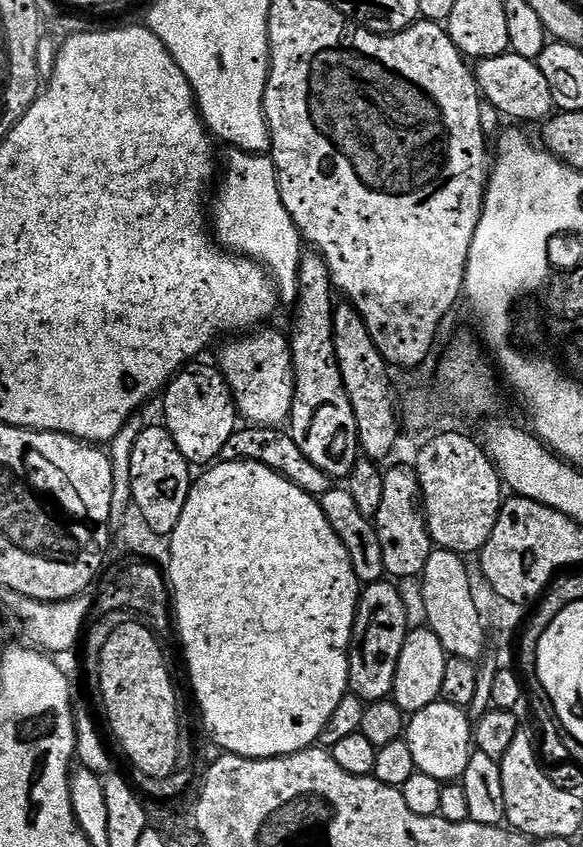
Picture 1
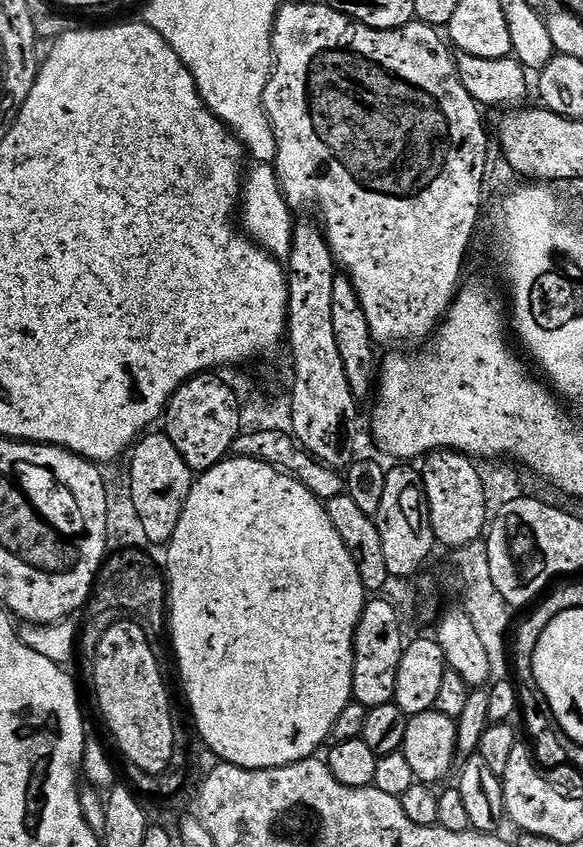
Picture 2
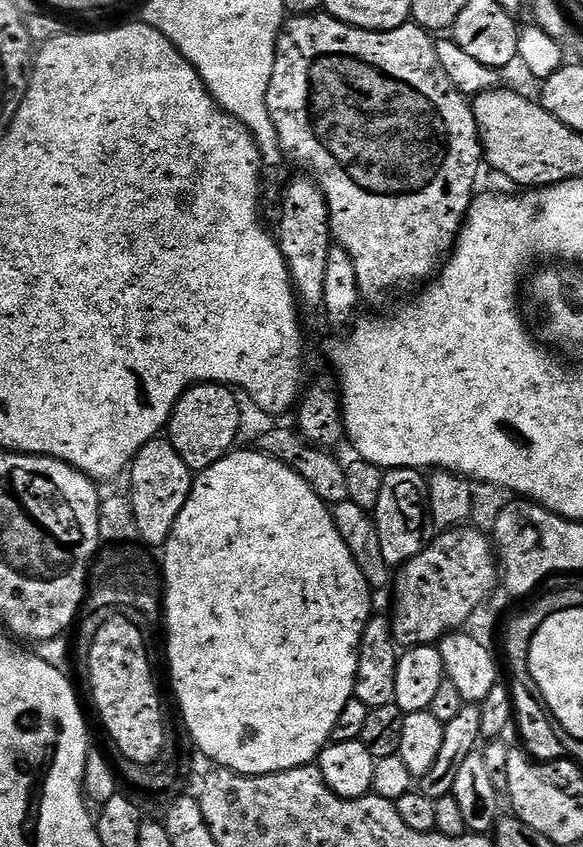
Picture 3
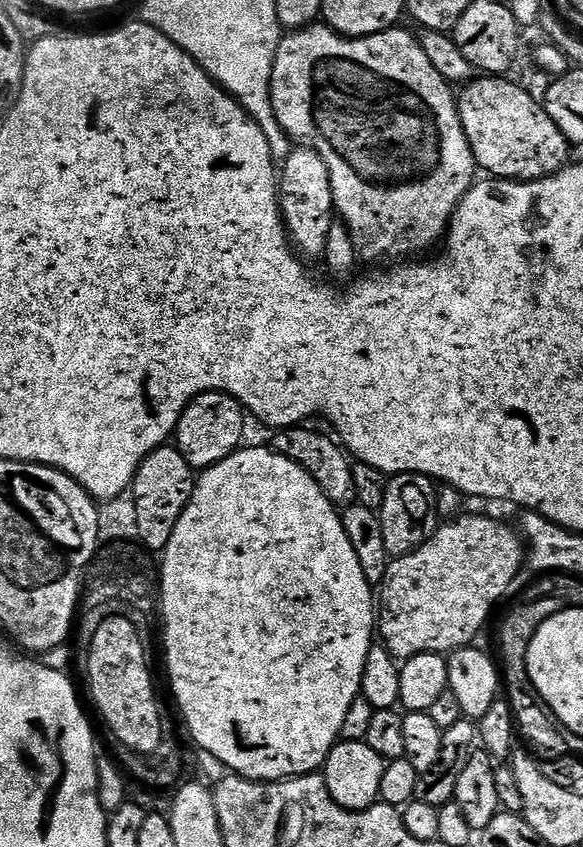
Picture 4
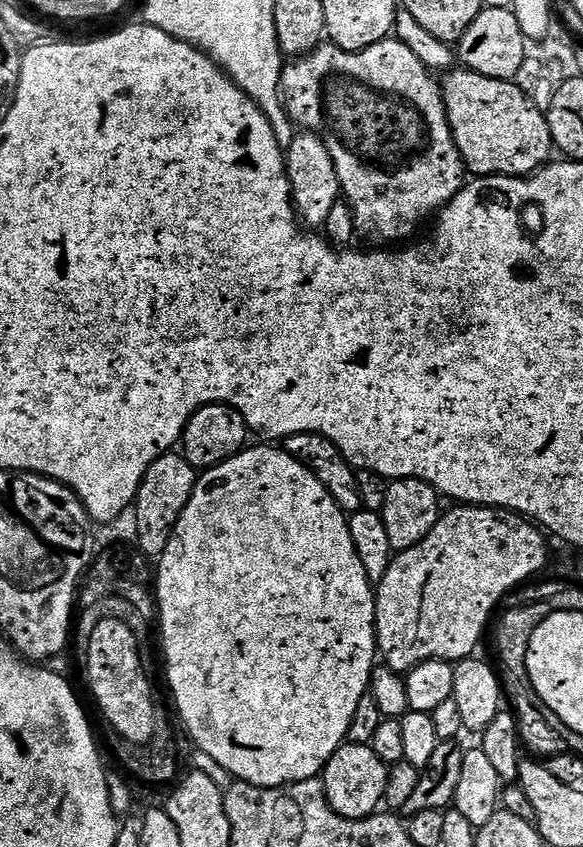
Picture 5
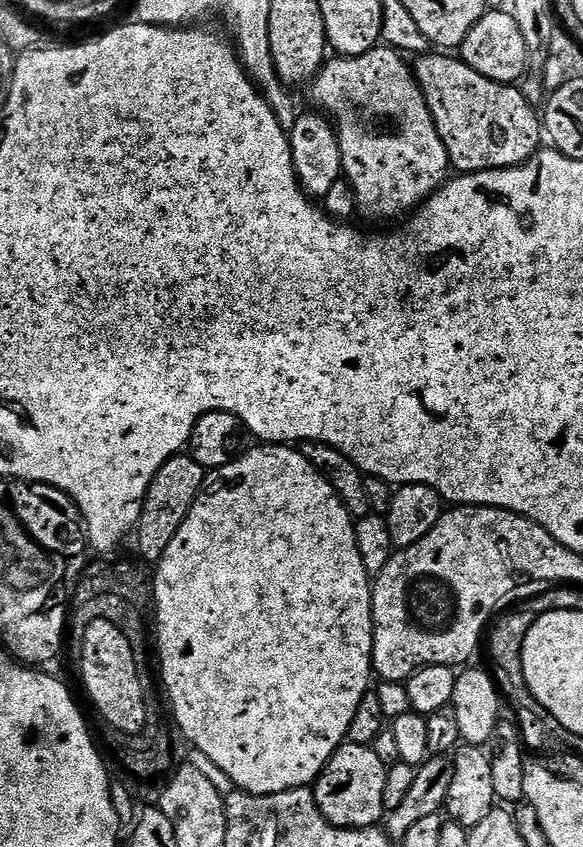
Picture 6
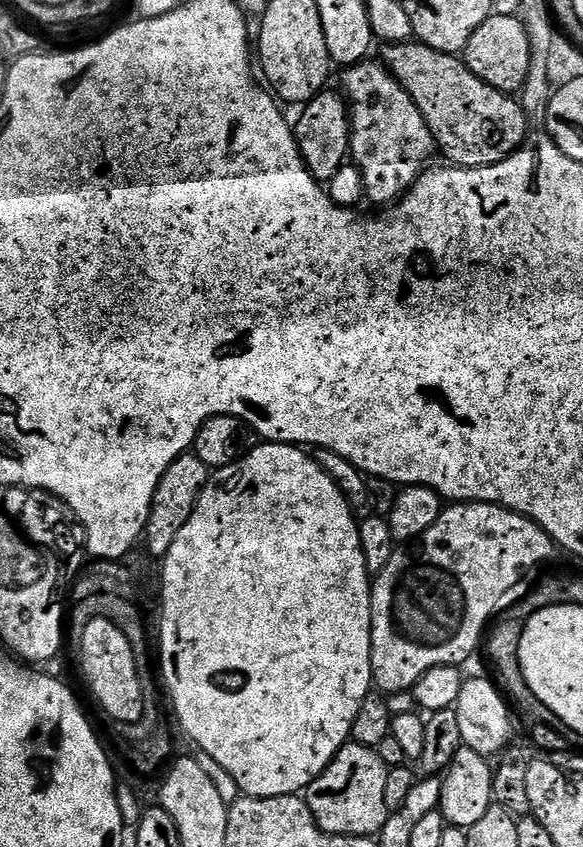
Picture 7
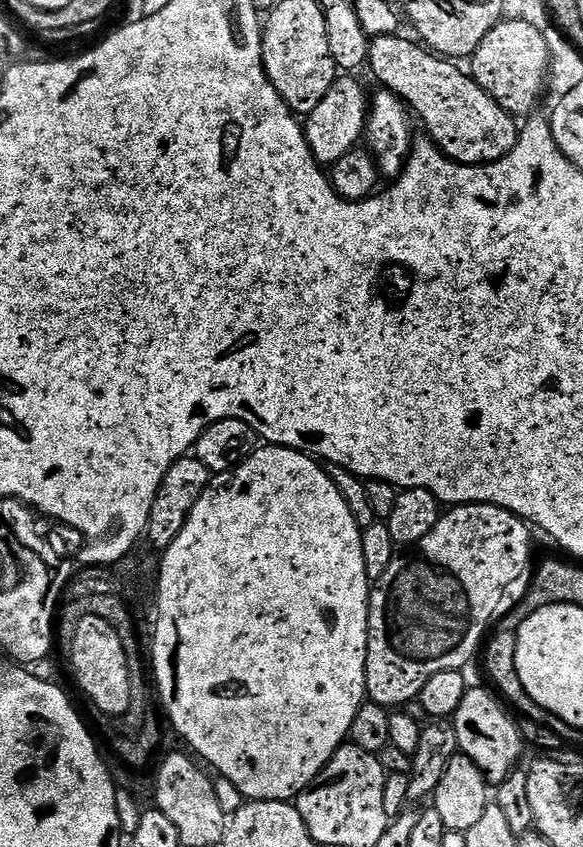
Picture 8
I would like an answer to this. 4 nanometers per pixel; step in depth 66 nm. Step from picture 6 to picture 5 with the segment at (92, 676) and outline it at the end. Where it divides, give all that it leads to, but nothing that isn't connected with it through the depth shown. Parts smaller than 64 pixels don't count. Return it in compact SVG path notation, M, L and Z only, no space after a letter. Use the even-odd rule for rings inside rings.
M103 620L94 626L94 634L86 642L88 648L88 684L92 687L92 696L100 707L108 724L129 745L145 744L158 731L156 724L156 704L152 701L152 684L144 673L144 664L140 661L142 645L136 641L130 626L117 620Z

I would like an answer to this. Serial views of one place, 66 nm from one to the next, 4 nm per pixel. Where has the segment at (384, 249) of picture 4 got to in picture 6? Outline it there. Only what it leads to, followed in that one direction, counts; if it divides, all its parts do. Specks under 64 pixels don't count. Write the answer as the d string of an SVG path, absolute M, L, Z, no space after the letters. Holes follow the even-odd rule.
M377 46L369 50L361 56L342 56L332 58L325 63L320 69L315 80L311 81L312 100L317 104L319 111L332 121L336 129L336 137L340 143L342 150L342 166L344 167L343 175L351 184L354 194L356 195L356 203L361 213L365 212L368 216L373 216L376 220L392 220L395 216L407 217L409 213L420 207L428 197L436 193L450 176L450 161L448 159L448 151L442 142L442 138L438 134L438 126L434 126L434 118L430 112L430 106L426 104L426 98L420 89L420 83L416 80L416 73L404 60L405 57L399 51L389 46Z

